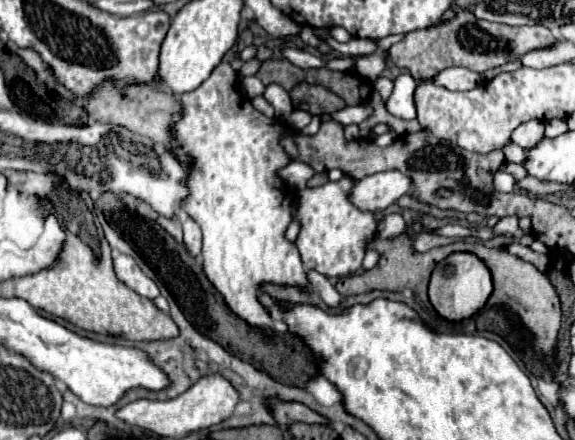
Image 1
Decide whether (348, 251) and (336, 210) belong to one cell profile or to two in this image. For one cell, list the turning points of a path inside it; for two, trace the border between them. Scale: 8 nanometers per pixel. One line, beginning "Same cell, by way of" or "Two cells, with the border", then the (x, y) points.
Same cell, by way of (345, 228)

